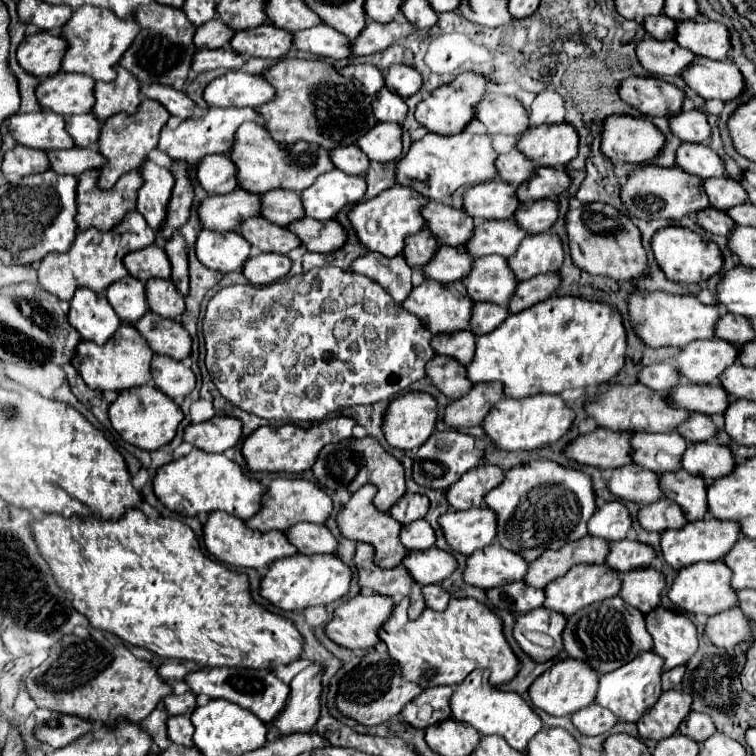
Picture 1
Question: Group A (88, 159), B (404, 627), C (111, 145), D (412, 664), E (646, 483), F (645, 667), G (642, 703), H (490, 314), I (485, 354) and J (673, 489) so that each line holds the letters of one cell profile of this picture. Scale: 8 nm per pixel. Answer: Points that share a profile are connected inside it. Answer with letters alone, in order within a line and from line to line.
A
B D
C
E
F G
H
I
J

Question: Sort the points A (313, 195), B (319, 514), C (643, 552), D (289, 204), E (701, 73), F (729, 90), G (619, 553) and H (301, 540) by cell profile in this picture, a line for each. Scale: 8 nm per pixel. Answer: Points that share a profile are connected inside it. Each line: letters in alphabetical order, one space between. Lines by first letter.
A
B
C G
D
E F
H

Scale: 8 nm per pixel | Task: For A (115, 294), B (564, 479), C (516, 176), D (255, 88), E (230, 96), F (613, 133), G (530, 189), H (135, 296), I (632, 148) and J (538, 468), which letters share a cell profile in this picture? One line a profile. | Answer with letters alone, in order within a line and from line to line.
A H
B J
C
D E
F I
G

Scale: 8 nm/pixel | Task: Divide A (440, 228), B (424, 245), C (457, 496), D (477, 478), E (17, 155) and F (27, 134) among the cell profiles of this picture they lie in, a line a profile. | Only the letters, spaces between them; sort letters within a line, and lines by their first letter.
A
B
C D
E
F

